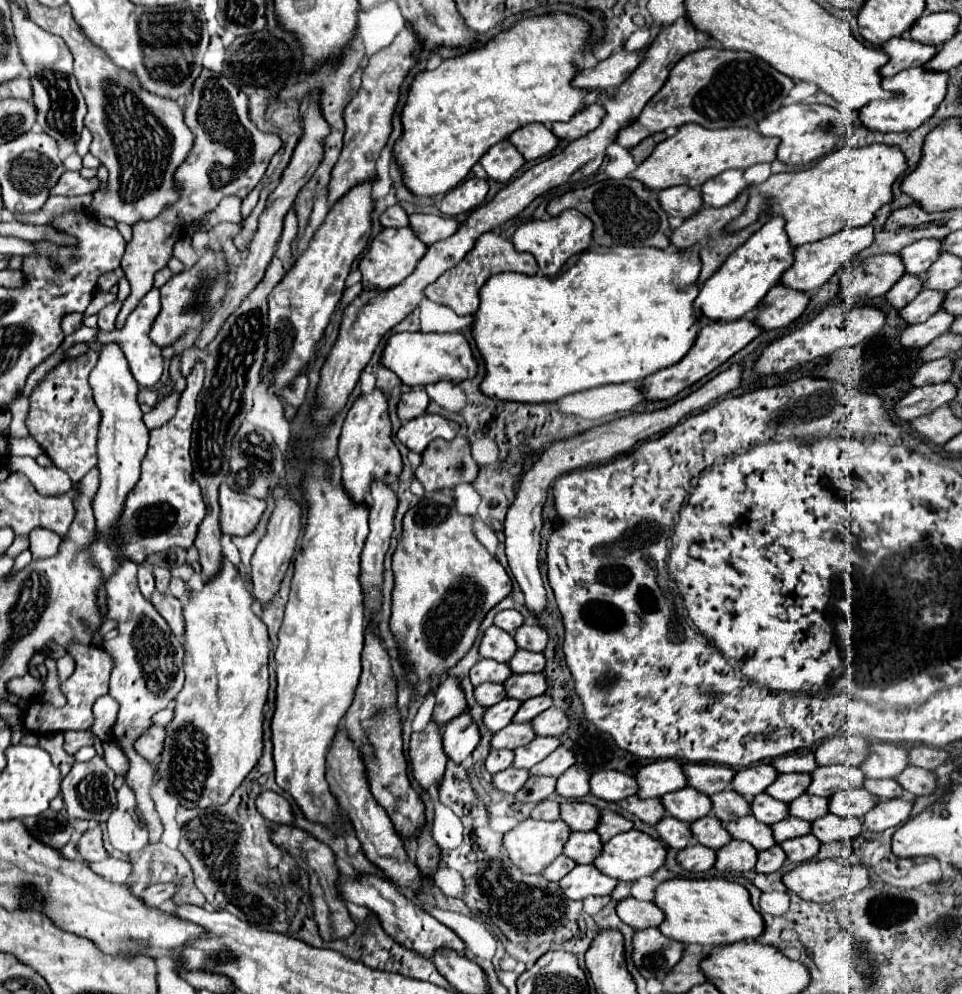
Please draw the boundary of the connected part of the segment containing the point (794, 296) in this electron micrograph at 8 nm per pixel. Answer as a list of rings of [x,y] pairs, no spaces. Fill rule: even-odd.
[[[777,284],[767,292],[763,302],[757,308],[755,322],[759,322],[765,330],[783,328],[797,320],[809,304],[809,292],[801,292],[789,288],[785,284]]]

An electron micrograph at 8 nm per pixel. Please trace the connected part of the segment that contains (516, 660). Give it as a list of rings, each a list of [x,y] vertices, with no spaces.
[[[517,650],[515,656],[511,658],[511,662],[507,662],[507,664],[515,674],[541,672],[543,666],[545,666],[545,656],[535,654],[535,652],[527,652],[527,650]]]

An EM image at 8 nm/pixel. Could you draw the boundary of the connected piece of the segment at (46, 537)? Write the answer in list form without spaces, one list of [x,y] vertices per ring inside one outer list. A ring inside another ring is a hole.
[[[35,528],[29,536],[29,550],[33,554],[33,558],[51,558],[59,552],[59,544],[61,538],[57,534],[53,534],[51,530],[43,530],[43,528]]]

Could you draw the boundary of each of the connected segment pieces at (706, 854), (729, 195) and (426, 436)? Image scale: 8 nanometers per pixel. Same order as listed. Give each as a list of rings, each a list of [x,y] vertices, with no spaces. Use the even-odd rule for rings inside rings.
[[[689,844],[687,848],[677,852],[677,862],[687,872],[705,872],[715,862],[715,852],[703,848],[701,844]]]
[[[725,170],[719,176],[707,180],[701,186],[701,194],[707,206],[723,208],[733,202],[735,196],[739,196],[739,192],[743,192],[747,186],[749,184],[743,178],[743,170]]]
[[[421,414],[421,416],[405,422],[399,428],[397,438],[409,450],[421,454],[429,446],[429,442],[433,442],[435,438],[453,440],[457,436],[457,432],[459,432],[457,422],[447,420],[447,418],[439,416],[439,414]]]

